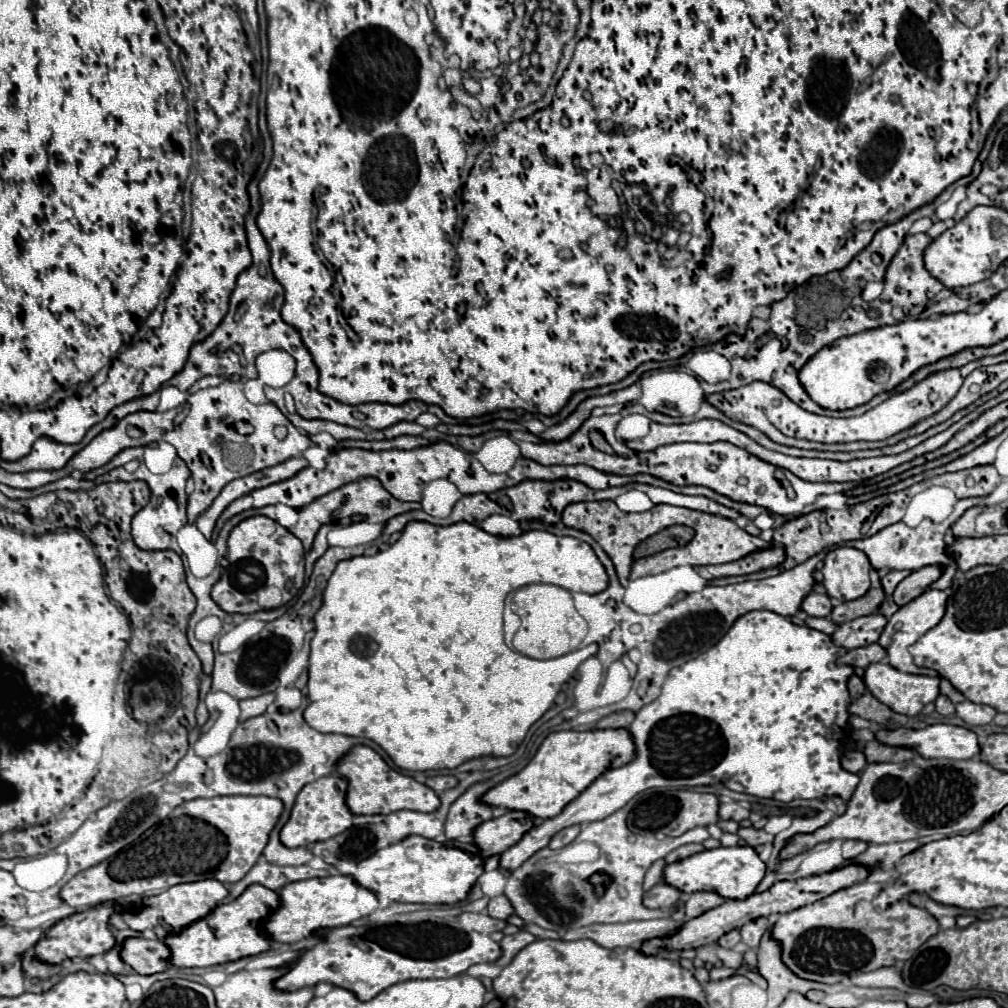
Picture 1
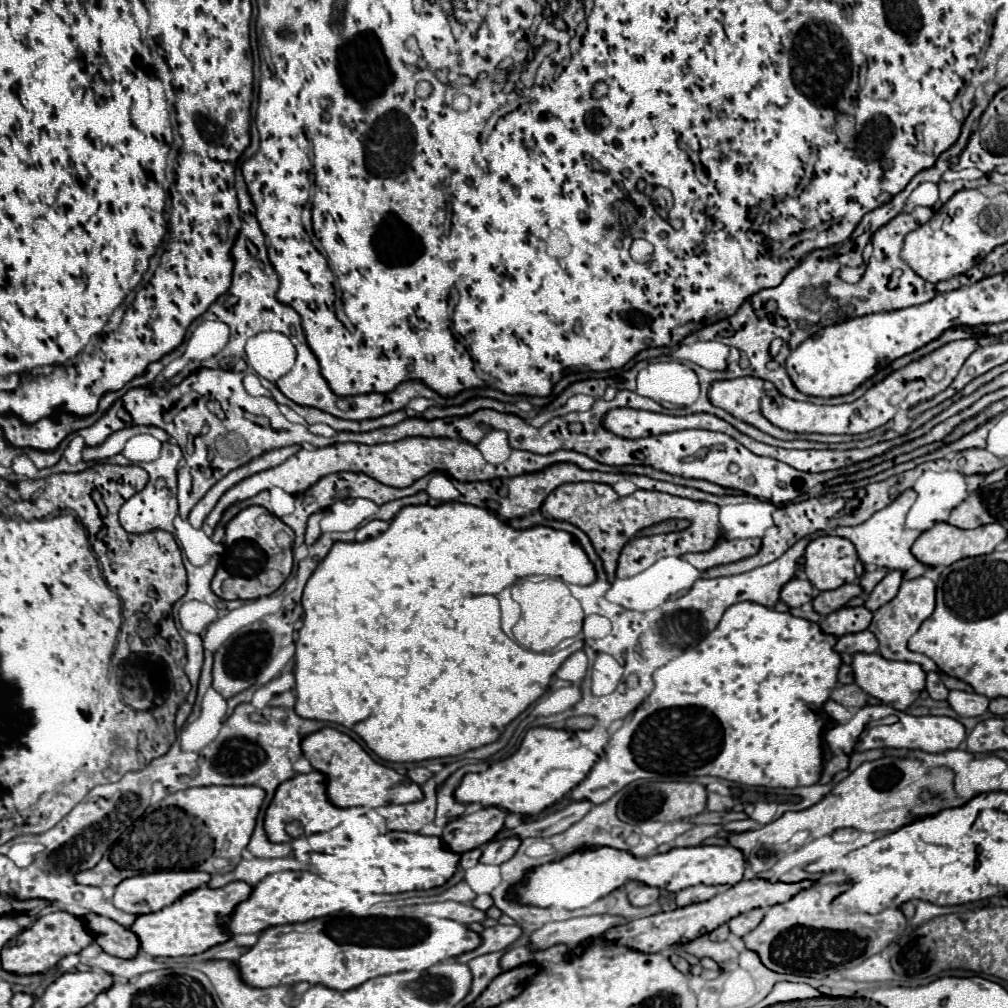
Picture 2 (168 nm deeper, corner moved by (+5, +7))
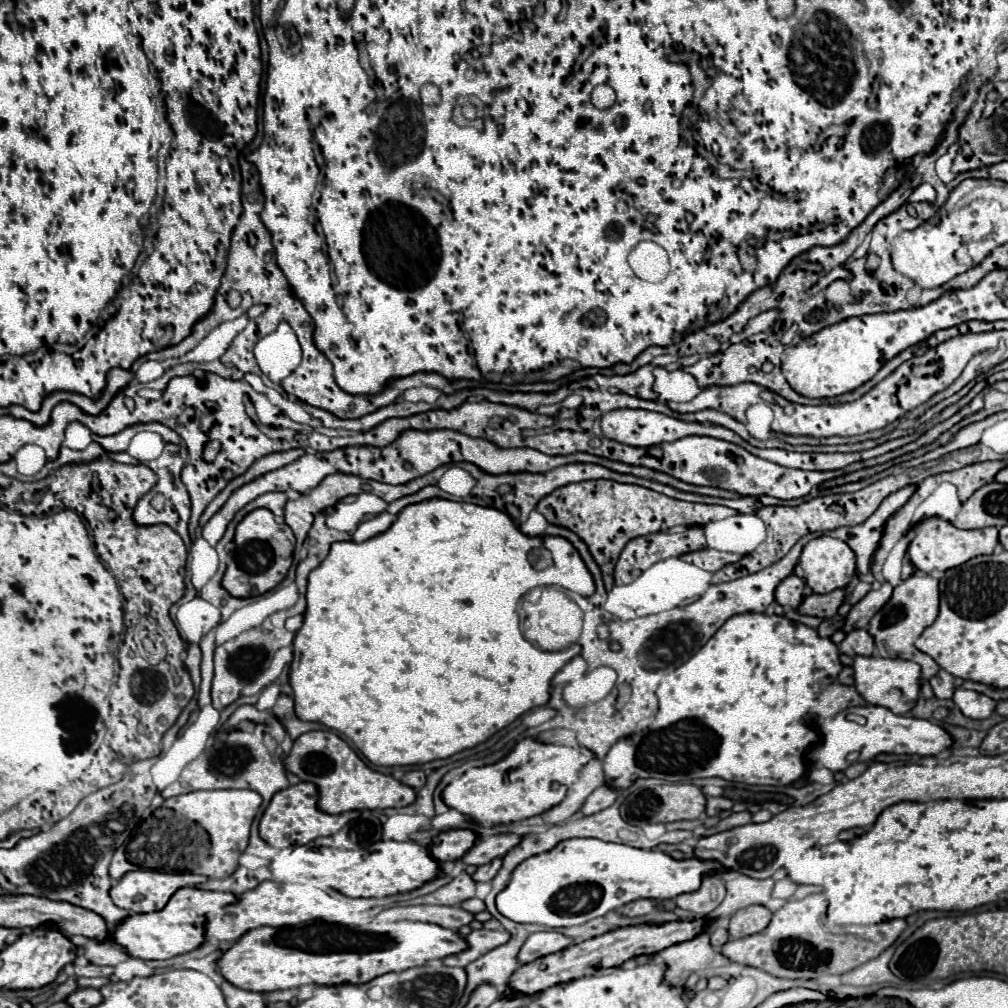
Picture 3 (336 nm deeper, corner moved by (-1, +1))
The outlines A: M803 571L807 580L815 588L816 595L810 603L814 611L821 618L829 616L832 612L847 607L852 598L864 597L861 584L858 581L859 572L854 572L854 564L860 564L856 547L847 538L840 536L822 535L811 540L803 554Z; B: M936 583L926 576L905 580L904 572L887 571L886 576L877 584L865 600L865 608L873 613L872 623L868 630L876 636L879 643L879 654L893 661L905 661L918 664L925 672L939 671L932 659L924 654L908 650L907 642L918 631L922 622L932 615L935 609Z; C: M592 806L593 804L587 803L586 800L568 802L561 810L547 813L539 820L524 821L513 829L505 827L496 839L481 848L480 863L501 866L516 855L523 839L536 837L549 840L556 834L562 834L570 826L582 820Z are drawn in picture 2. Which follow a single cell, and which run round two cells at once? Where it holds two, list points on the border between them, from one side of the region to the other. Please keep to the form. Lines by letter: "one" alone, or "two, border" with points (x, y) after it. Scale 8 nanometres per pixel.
A: two, border (857, 580), (844, 583), (834, 589), (816, 592)
B: two, border (903, 578), (894, 597), (873, 613)
C: two, border (497, 838), (515, 833), (521, 840)

